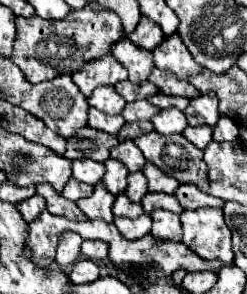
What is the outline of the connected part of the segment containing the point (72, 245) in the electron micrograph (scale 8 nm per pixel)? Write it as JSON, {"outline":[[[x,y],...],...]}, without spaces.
{"outline":[[[63,233],[63,235],[61,235],[61,241],[59,241],[59,245],[57,245],[55,263],[57,263],[63,271],[71,269],[73,261],[77,261],[77,259],[81,257],[81,243],[83,243],[83,239],[81,239],[81,235],[77,235],[77,233]]]}

